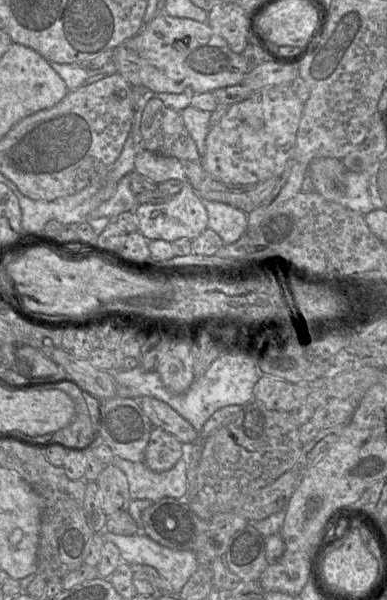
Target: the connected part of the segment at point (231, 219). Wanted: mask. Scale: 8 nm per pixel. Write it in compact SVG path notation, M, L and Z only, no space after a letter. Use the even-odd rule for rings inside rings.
M203 200L208 214L208 228L217 233L224 244L236 242L248 229L248 216L231 205Z

